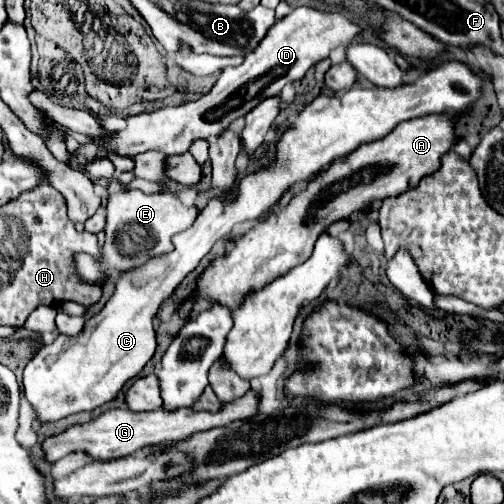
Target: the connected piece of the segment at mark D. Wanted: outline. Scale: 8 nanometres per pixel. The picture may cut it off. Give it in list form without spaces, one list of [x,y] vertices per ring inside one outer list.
[[[298,6],[268,30],[264,40],[250,54],[246,54],[246,60],[240,66],[226,68],[214,84],[212,92],[178,108],[160,108],[156,112],[128,118],[128,126],[122,132],[112,134],[104,140],[96,140],[96,144],[80,146],[80,152],[74,154],[74,162],[84,166],[86,160],[100,158],[100,146],[114,148],[122,156],[134,156],[146,150],[160,150],[168,156],[184,154],[194,140],[218,138],[238,116],[248,114],[264,98],[276,96],[286,82],[298,82],[300,78],[304,78],[306,70],[324,60],[332,48],[346,46],[360,32],[360,24],[354,22],[350,14],[342,8],[328,12],[310,6]]]

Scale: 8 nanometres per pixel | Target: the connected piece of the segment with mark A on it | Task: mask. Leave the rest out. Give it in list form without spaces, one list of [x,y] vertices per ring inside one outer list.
[[[430,114],[402,122],[382,140],[362,144],[348,160],[336,160],[324,172],[316,174],[308,188],[294,196],[282,212],[272,214],[264,224],[240,236],[234,248],[224,258],[212,262],[198,278],[194,296],[210,296],[220,304],[238,308],[252,288],[262,288],[276,276],[308,260],[318,234],[326,232],[332,222],[364,210],[378,198],[400,196],[408,188],[414,188],[424,176],[436,172],[442,156],[448,154],[456,142],[456,124],[452,116]]]

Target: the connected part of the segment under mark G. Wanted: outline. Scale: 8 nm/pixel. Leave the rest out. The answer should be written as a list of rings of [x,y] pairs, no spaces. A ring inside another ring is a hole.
[[[248,390],[244,398],[222,404],[222,408],[218,412],[208,412],[208,410],[192,410],[192,408],[178,408],[176,412],[164,412],[154,410],[154,412],[132,412],[132,410],[110,410],[106,414],[102,414],[100,418],[88,422],[88,424],[80,424],[80,426],[72,426],[62,434],[50,436],[44,442],[44,452],[46,452],[46,460],[48,462],[56,462],[72,452],[86,452],[96,460],[114,460],[114,458],[124,458],[128,454],[136,454],[138,450],[152,446],[152,444],[164,444],[164,442],[180,442],[186,440],[188,436],[196,434],[196,432],[204,432],[210,428],[218,428],[236,420],[244,420],[250,416],[256,416],[258,412],[258,404],[260,398],[254,390]]]

